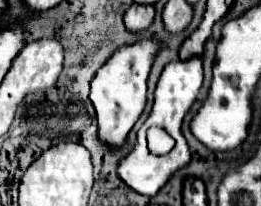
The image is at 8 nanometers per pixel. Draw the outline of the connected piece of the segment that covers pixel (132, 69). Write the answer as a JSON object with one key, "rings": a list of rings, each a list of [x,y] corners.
{"rings":[[[156,37],[140,39],[130,45],[122,45],[108,57],[108,61],[96,71],[90,87],[90,101],[96,109],[98,119],[98,133],[104,143],[110,145],[124,145],[126,135],[130,133],[132,125],[140,117],[146,105],[146,81],[152,69],[152,63],[160,51],[162,43]]]}

